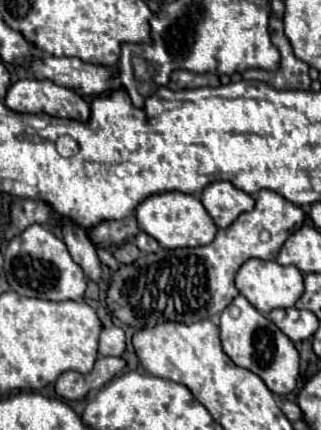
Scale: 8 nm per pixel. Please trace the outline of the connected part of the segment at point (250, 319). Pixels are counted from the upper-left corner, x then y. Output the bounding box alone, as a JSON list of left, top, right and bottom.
[220,295,298,395]

